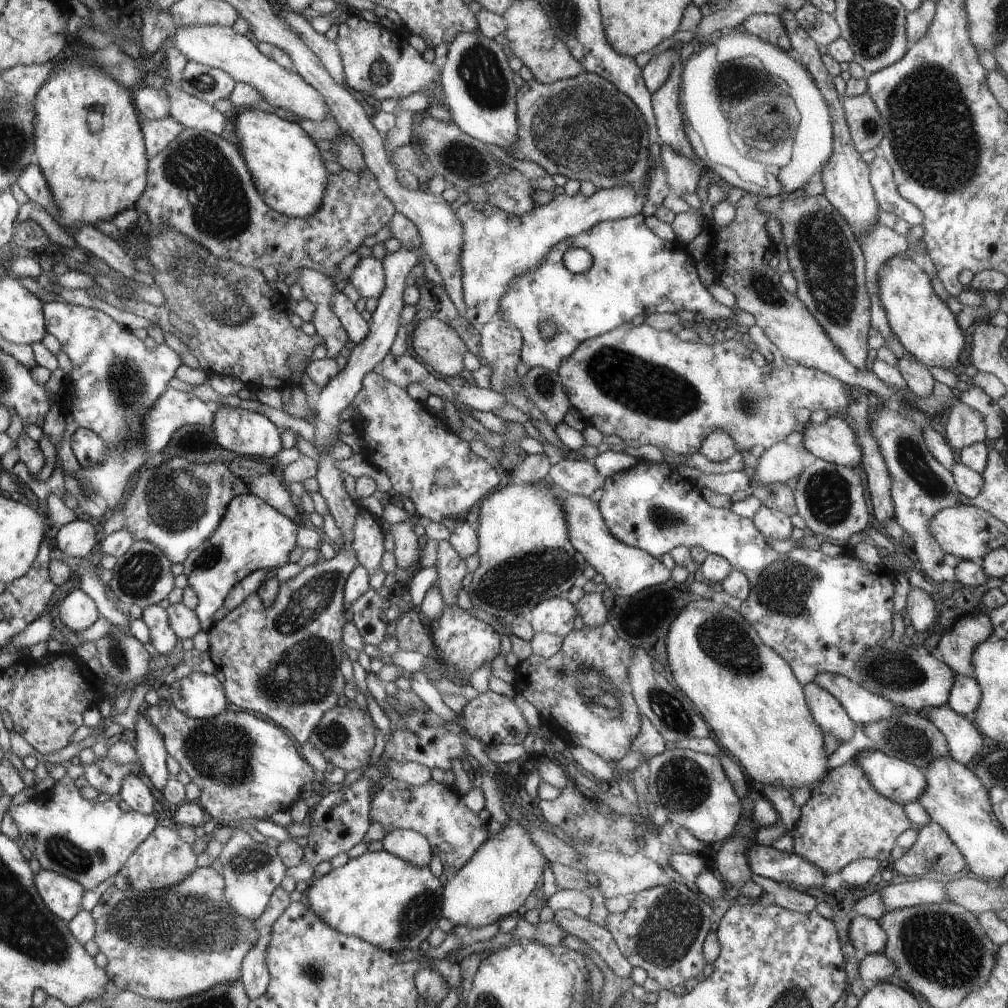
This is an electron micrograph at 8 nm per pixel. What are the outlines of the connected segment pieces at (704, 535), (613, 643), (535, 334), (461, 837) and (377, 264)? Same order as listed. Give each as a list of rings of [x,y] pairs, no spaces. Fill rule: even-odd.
[[[643,460],[640,464],[635,464],[632,468],[624,470],[624,472],[616,472],[616,474],[605,478],[603,489],[604,494],[599,502],[597,502],[597,505],[608,530],[612,533],[612,536],[615,536],[620,542],[631,547],[636,547],[637,549],[642,549],[656,558],[659,558],[662,554],[668,554],[674,547],[692,548],[700,546],[704,548],[706,552],[709,552],[709,554],[724,557],[733,566],[733,570],[745,574],[750,583],[750,594],[745,601],[742,601],[742,604],[740,604],[740,608],[738,608],[737,611],[752,625],[752,628],[758,633],[762,642],[786,660],[800,684],[805,685],[811,683],[814,678],[816,678],[816,675],[820,673],[842,675],[857,683],[859,672],[855,664],[861,660],[861,654],[867,648],[877,647],[881,642],[884,642],[891,637],[894,606],[892,568],[889,569],[881,563],[871,564],[862,562],[860,559],[857,559],[854,554],[841,554],[837,557],[830,557],[824,555],[821,550],[817,551],[805,548],[794,549],[789,553],[779,553],[772,549],[770,545],[767,545],[766,537],[756,528],[756,525],[749,518],[738,516],[730,509],[714,507],[710,503],[707,503],[701,495],[700,488],[698,488],[697,484],[693,483],[690,479],[683,477],[680,474],[679,467],[672,463]]]
[[[609,621],[600,626],[572,629],[560,650],[550,658],[532,653],[513,668],[512,686],[538,710],[541,724],[568,746],[580,745],[603,758],[617,762],[628,754],[641,729],[639,711],[627,673],[636,647],[622,640]]]
[[[640,213],[636,216],[618,220],[604,221],[592,228],[586,229],[576,236],[562,240],[550,249],[545,263],[534,270],[526,271],[517,276],[510,288],[502,296],[499,304],[498,317],[514,325],[522,335],[524,346],[521,350],[521,360],[531,368],[542,367],[557,373],[560,363],[566,360],[585,340],[600,336],[621,324],[630,322],[634,316],[645,316],[658,313],[677,313],[680,310],[690,310],[702,314],[706,320],[729,326],[739,325],[736,322],[736,308],[727,308],[714,299],[714,296],[702,285],[696,271],[696,260],[691,254],[682,250],[678,241],[667,241],[658,237],[644,222]],[[571,248],[584,248],[593,258],[593,265],[582,273],[572,273],[562,263],[562,255]],[[544,323],[555,326],[551,339],[541,337]]]
[[[392,779],[384,786],[380,785],[372,795],[369,813],[371,824],[373,822],[381,824],[385,834],[396,829],[410,829],[423,834],[428,839],[434,856],[438,856],[443,862],[443,868],[451,871],[447,875],[448,878],[464,867],[477,848],[481,847],[481,844],[484,844],[484,841],[491,836],[487,831],[488,822],[481,820],[477,813],[466,807],[463,798],[456,800],[456,794],[450,788],[446,788],[444,784],[438,783],[434,779],[421,785],[407,785],[398,779]]]
[[[374,257],[361,258],[351,270],[352,283],[364,298],[378,298],[385,287],[385,272],[382,261]]]

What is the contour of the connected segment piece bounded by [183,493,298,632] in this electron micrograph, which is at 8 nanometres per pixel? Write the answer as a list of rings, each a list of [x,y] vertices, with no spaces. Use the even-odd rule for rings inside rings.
[[[252,493],[235,496],[229,504],[214,534],[196,550],[192,550],[183,564],[188,586],[195,590],[199,603],[195,608],[201,620],[201,630],[210,630],[212,614],[224,604],[230,590],[244,580],[244,576],[262,568],[280,568],[289,563],[290,551],[296,546],[296,530],[290,517]]]

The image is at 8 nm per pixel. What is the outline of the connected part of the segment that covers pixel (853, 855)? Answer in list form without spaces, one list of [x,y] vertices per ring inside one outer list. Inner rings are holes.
[[[854,758],[836,767],[825,776],[811,792],[810,799],[801,806],[800,820],[793,826],[792,852],[807,860],[810,864],[822,869],[822,872],[836,874],[847,864],[858,859],[878,859],[887,866],[890,851],[896,846],[896,838],[908,828],[915,828],[908,820],[903,805],[882,796],[866,778]]]

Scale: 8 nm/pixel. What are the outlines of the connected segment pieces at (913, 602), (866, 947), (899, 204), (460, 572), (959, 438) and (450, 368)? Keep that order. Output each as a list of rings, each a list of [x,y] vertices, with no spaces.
[[[909,584],[904,617],[907,623],[912,624],[916,633],[923,633],[932,627],[937,619],[935,601],[930,598],[927,591]]]
[[[856,915],[848,926],[848,938],[854,948],[869,955],[883,952],[887,936],[877,920]]]
[[[878,152],[869,165],[871,185],[880,211],[894,213],[912,226],[922,224],[925,216],[922,211],[900,196],[894,182],[893,168],[882,153]]]
[[[448,540],[438,541],[437,561],[435,566],[438,571],[437,581],[441,588],[443,602],[446,605],[457,605],[456,595],[462,588],[462,578],[466,576],[464,559],[454,550]]]
[[[958,400],[951,406],[944,432],[948,444],[958,453],[967,446],[984,443],[987,426],[980,411]]]
[[[437,318],[422,319],[414,327],[412,350],[430,370],[444,378],[458,376],[462,372],[462,359],[467,352],[460,335]]]

